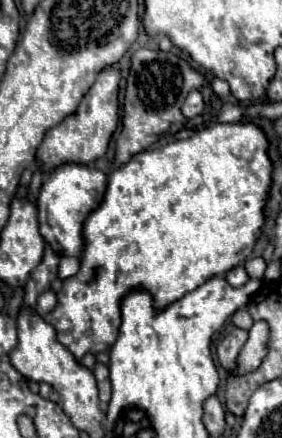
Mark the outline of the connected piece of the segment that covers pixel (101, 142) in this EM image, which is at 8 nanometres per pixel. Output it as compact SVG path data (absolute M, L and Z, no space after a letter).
M118 65L102 69L98 73L96 83L80 101L78 111L68 115L62 123L58 123L46 133L38 149L38 159L44 161L44 171L54 167L54 163L66 163L66 159L70 159L70 163L94 163L96 159L106 155L110 137L118 127L118 85L120 85Z

